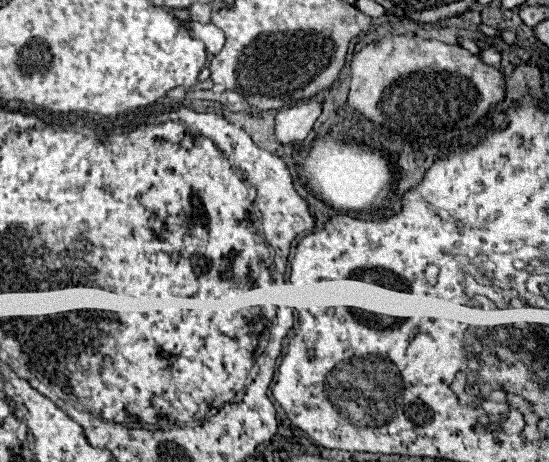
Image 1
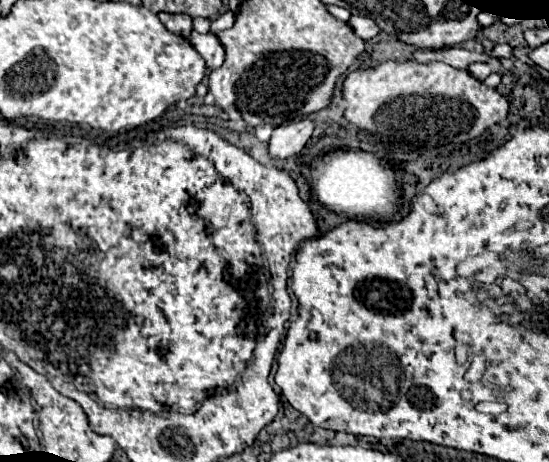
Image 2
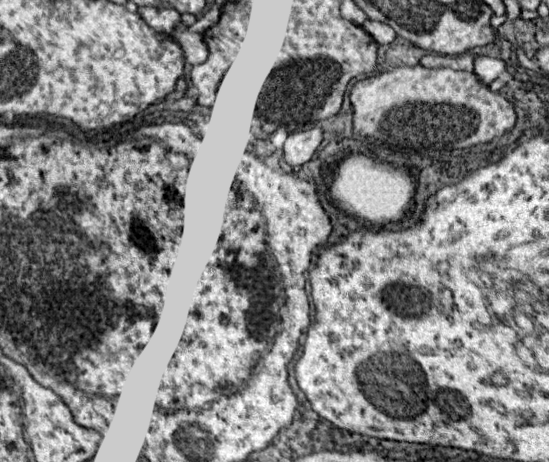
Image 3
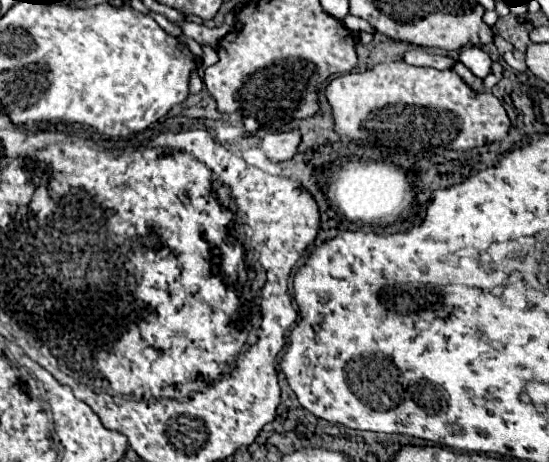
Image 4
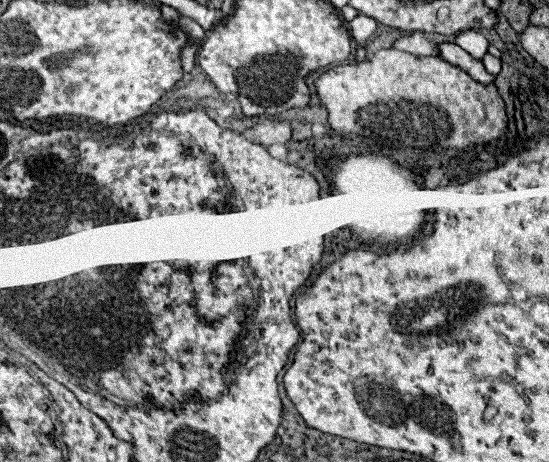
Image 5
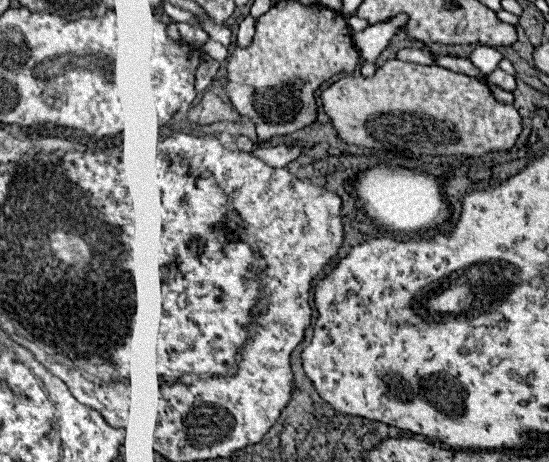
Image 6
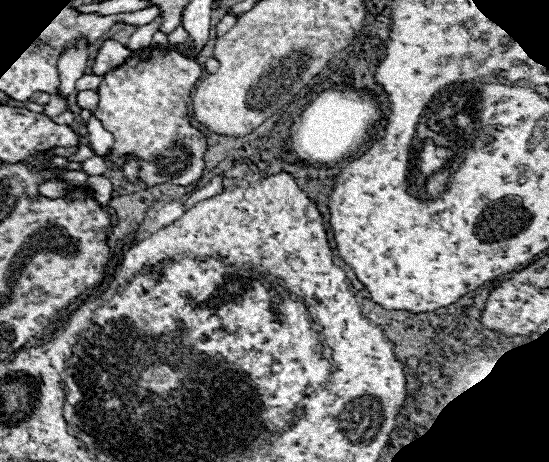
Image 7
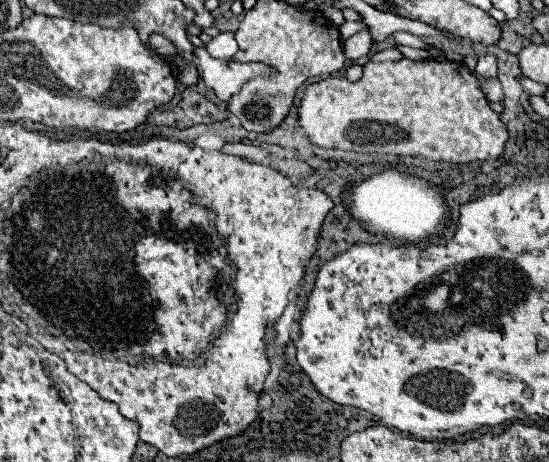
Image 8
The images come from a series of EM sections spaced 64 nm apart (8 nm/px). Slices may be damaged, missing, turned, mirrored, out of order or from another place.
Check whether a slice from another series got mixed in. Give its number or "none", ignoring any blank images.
none

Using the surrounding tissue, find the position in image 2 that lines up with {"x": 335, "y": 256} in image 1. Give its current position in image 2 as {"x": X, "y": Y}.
{"x": 335, "y": 264}

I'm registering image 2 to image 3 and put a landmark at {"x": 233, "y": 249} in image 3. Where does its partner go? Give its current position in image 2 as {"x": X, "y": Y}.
{"x": 218, "y": 245}

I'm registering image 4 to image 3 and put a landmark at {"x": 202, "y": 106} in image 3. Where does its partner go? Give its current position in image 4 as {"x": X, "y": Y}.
{"x": 221, "y": 111}

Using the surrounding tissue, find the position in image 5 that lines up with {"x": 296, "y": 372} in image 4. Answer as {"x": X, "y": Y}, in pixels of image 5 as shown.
{"x": 298, "y": 391}

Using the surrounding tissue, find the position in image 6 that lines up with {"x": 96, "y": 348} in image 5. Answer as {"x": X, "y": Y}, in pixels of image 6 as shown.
{"x": 84, "y": 333}

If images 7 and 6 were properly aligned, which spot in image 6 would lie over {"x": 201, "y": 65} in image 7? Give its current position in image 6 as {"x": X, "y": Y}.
{"x": 357, "y": 65}

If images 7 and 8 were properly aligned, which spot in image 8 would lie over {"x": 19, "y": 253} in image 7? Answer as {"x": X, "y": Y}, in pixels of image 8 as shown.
{"x": 86, "y": 57}

